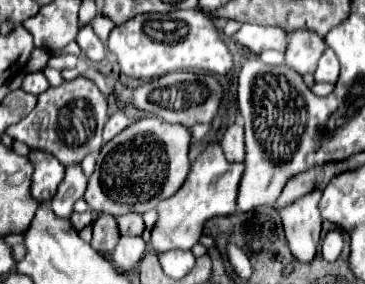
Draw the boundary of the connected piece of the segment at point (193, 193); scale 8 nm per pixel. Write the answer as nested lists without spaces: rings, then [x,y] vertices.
[[[218,142],[206,144],[204,152],[192,164],[192,170],[190,170],[186,182],[182,184],[182,188],[174,196],[166,198],[164,202],[160,202],[156,206],[158,222],[156,222],[156,226],[152,230],[152,238],[150,238],[154,252],[162,254],[172,248],[190,250],[200,240],[206,220],[210,220],[212,216],[234,214],[236,198],[238,198],[236,194],[238,194],[238,186],[240,186],[244,170],[246,170],[244,164],[232,164],[224,158]]]

